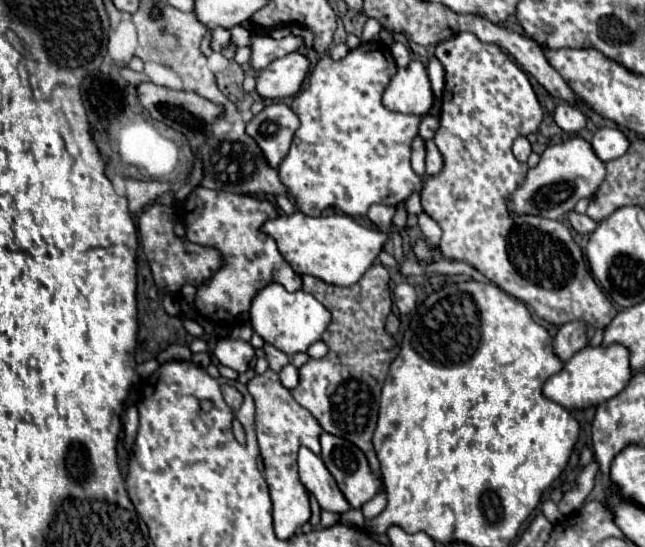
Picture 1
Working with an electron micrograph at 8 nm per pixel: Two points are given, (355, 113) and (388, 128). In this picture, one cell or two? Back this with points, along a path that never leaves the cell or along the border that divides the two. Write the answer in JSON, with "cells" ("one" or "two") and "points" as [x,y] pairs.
{"cells":"one","points":[[384,135]]}

